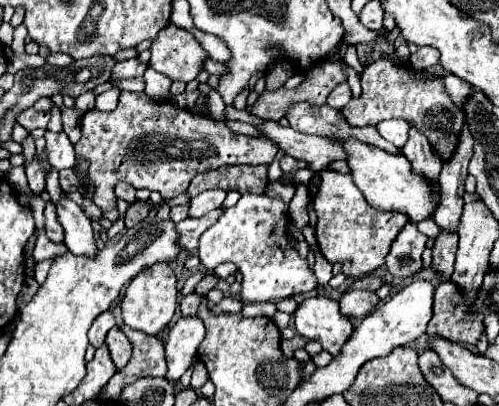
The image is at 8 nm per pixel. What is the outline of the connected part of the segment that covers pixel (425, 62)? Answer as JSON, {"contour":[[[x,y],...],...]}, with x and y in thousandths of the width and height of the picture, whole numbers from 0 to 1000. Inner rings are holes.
{"contour":[[[840,116],[836,131],[820,145],[828,170],[868,170],[880,155],[880,126],[868,116]]]}

